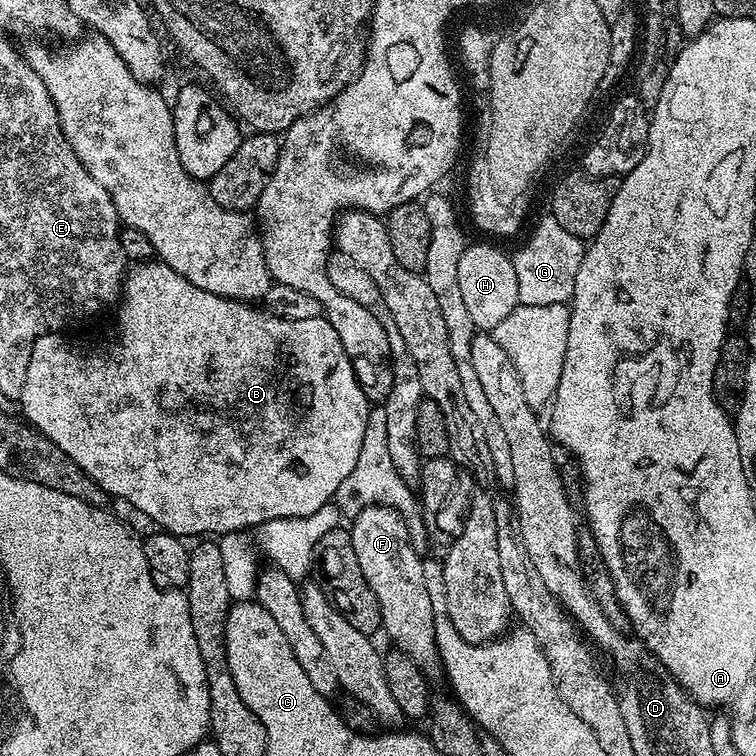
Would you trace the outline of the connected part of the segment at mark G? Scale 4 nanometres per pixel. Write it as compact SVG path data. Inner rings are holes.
M544 214L536 229L529 234L528 241L517 252L511 253L514 275L518 278L520 304L525 308L567 305L574 294L574 282L578 278L578 266L582 266L585 247L585 241L558 226L551 214Z

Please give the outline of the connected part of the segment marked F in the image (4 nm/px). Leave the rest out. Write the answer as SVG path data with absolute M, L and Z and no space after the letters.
M375 504L356 515L350 531L358 566L362 566L362 575L370 582L374 598L378 598L383 635L388 635L396 643L393 645L406 653L425 676L441 675L440 651L436 645L437 616L426 586L424 560L410 542L407 522L394 509Z

